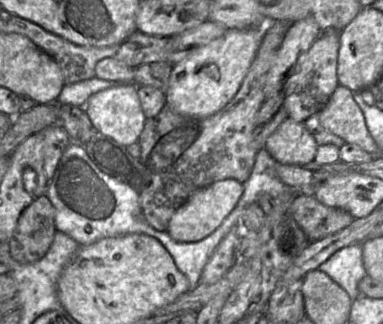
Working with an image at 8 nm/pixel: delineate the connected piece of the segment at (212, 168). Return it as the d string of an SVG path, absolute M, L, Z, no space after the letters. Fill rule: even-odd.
M269 20L264 27L264 37L256 57L238 92L217 113L208 117L193 117L175 113L165 107L159 115L146 120L137 142L141 147L139 161L146 167L151 179L149 185L139 193L139 201L145 220L156 230L167 231L174 213L195 191L225 179L236 179L244 183L250 177L260 151L257 150L257 144L253 139L253 132L257 128L256 116L266 101L264 88L268 71L289 27L289 23Z

